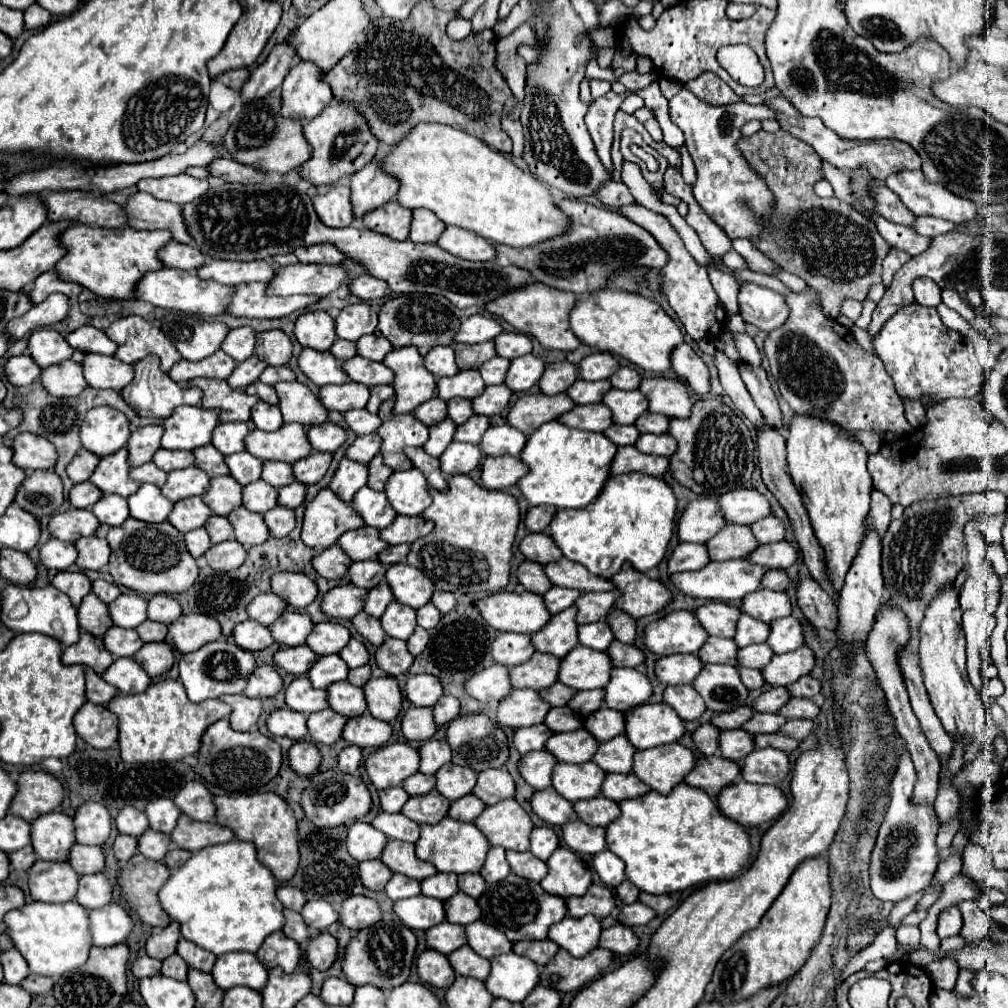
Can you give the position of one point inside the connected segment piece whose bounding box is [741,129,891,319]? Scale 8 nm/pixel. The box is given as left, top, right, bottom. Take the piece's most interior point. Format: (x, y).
(834, 249)

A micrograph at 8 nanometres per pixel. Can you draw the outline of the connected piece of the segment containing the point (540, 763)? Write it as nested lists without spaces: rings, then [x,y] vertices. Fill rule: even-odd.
[[[547,751],[527,753],[519,759],[517,769],[521,777],[533,787],[533,789],[545,789],[551,785],[551,771],[557,761]]]

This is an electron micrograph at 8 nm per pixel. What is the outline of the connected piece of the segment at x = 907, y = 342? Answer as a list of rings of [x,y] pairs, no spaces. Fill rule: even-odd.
[[[919,303],[907,305],[903,309],[899,309],[881,329],[881,333],[877,333],[877,339],[873,339],[873,349],[877,353],[877,357],[883,361],[885,371],[889,373],[889,377],[895,383],[895,391],[901,399],[909,399],[909,401],[945,401],[949,397],[975,397],[979,395],[983,383],[985,383],[985,375],[981,365],[977,363],[975,357],[975,349],[973,345],[957,331],[947,329],[943,325],[943,321],[939,319],[935,307],[923,307]]]

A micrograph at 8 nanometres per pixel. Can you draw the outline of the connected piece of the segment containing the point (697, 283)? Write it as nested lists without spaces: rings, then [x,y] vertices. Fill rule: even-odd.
[[[629,203],[629,205],[623,205],[617,209],[621,215],[625,215],[627,219],[631,219],[633,223],[641,225],[643,229],[647,229],[657,241],[659,245],[667,251],[669,255],[669,265],[665,265],[661,271],[663,271],[663,277],[665,277],[665,295],[669,299],[669,305],[671,309],[677,313],[679,321],[683,323],[685,331],[691,335],[691,339],[695,341],[701,341],[701,339],[715,339],[721,329],[725,327],[725,321],[727,321],[727,315],[725,315],[725,309],[709,281],[709,275],[707,275],[707,269],[703,265],[699,265],[691,253],[687,251],[683,239],[679,237],[679,233],[671,227],[671,223],[659,215],[659,213],[653,213],[649,211],[647,207],[639,205],[639,203]]]

